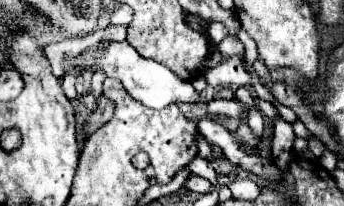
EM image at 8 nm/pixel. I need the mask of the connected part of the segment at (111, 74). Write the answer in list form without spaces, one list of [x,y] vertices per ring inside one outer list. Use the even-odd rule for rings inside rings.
[[[110,42],[102,50],[96,50],[92,54],[92,58],[94,58],[94,64],[78,68],[80,74],[84,74],[88,70],[94,70],[94,72],[104,72],[108,78],[118,78],[124,84],[126,92],[132,98],[136,98],[138,102],[142,102],[144,106],[148,106],[148,108],[162,110],[172,102],[180,104],[180,102],[198,102],[198,100],[202,100],[200,94],[192,88],[190,82],[180,80],[176,74],[172,74],[170,68],[166,68],[166,66],[154,62],[154,60],[146,60],[146,58],[138,56],[136,50],[128,42]]]

